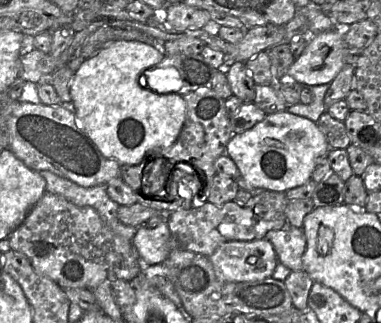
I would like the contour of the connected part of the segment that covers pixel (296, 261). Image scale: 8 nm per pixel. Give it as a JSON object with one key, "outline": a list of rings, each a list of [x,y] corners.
{"outline":[[[287,221],[284,228],[267,232],[264,239],[272,244],[278,263],[291,271],[303,270],[306,238],[302,228],[291,226]]]}

